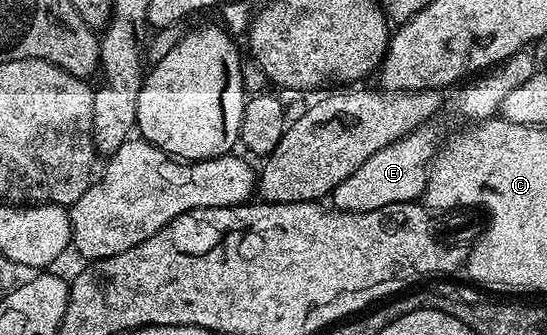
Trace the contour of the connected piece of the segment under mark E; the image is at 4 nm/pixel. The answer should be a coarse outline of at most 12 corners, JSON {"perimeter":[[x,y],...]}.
{"perimeter":[[434,124],[368,156],[334,189],[351,214],[416,202],[440,149]]}

